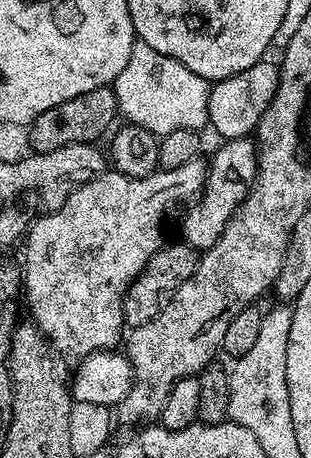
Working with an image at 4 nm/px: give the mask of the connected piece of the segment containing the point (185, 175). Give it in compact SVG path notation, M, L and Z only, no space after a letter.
M197 158L194 160L191 160L190 162L186 162L186 166L178 166L178 170L157 170L152 173L150 173L149 176L146 178L130 178L126 174L122 174L121 172L117 172L115 170L109 170L106 172L103 172L101 176L98 178L94 178L90 182L82 185L78 190L74 190L74 194L70 194L70 198L66 198L66 202L64 205L58 209L56 212L44 212L43 214L40 214L40 217L33 219L31 221L30 227L28 229L28 234L26 239L23 241L22 249L24 248L24 260L22 259L22 288L23 291L26 293L26 300L28 296L28 308L30 311L32 311L32 316L30 316L31 323L35 324L37 328L40 329L41 334L48 339L48 343L52 345L53 349L61 357L69 358L68 356L78 356L77 358L85 358L87 356L92 356L95 354L95 352L106 352L112 349L115 349L117 347L116 344L119 342L121 343L122 340L122 333L125 331L126 325L124 323L124 295L128 293L128 287L130 287L133 282L137 280L138 277L142 274L142 270L145 266L148 265L150 262L150 258L154 254L158 254L158 250L162 247L164 247L166 243L166 237L164 237L164 219L168 216L168 211L171 210L172 207L175 206L175 204L183 205L185 202L191 201L193 198L199 197L200 195L200 189L204 187L204 180L208 176L208 165L205 163L203 159Z

